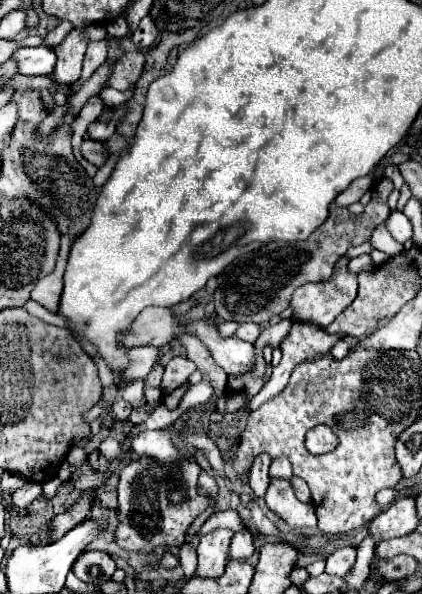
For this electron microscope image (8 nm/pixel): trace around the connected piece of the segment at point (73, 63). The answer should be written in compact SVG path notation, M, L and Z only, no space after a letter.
M74 27L66 35L66 39L54 49L58 61L56 61L56 67L54 67L52 75L58 83L72 85L80 79L86 45L88 45L88 39L84 35L84 27Z

